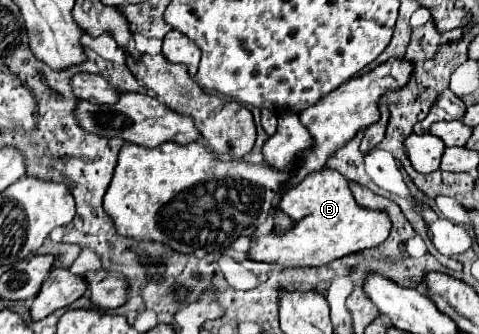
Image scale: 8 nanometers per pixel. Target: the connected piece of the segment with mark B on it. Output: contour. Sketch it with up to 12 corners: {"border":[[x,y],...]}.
{"border":[[335,169],[309,173],[279,209],[297,223],[255,237],[250,259],[327,265],[383,243]]}

